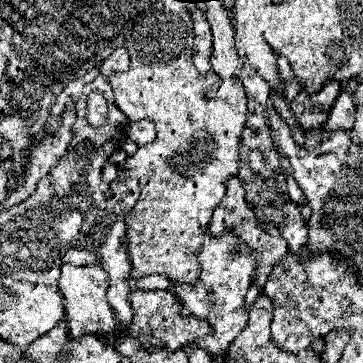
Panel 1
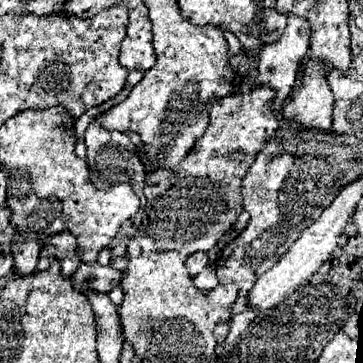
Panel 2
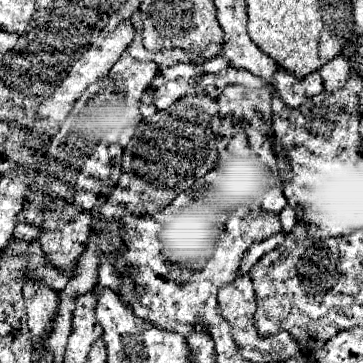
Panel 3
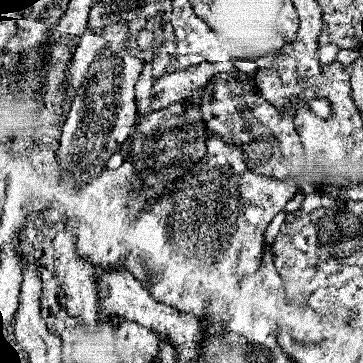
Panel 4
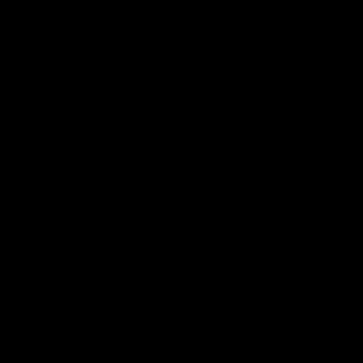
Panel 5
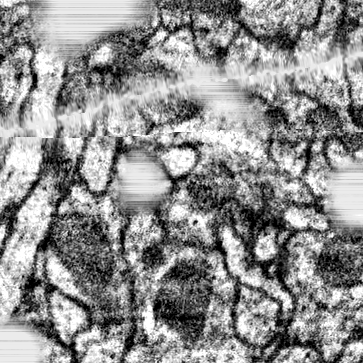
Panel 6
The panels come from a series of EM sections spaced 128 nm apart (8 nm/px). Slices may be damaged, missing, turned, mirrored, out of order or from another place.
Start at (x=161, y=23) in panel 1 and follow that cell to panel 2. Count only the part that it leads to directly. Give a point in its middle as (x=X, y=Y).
(x=170, y=324)

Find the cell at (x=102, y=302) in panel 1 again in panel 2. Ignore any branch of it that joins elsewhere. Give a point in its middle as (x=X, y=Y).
(x=311, y=108)

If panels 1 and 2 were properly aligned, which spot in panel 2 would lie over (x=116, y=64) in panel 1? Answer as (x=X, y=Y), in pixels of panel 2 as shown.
(x=222, y=327)

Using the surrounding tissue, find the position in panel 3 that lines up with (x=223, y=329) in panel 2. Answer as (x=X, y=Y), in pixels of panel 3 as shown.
(x=126, y=39)

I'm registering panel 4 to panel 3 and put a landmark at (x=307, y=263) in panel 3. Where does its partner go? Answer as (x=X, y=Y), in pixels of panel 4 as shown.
(x=327, y=234)

